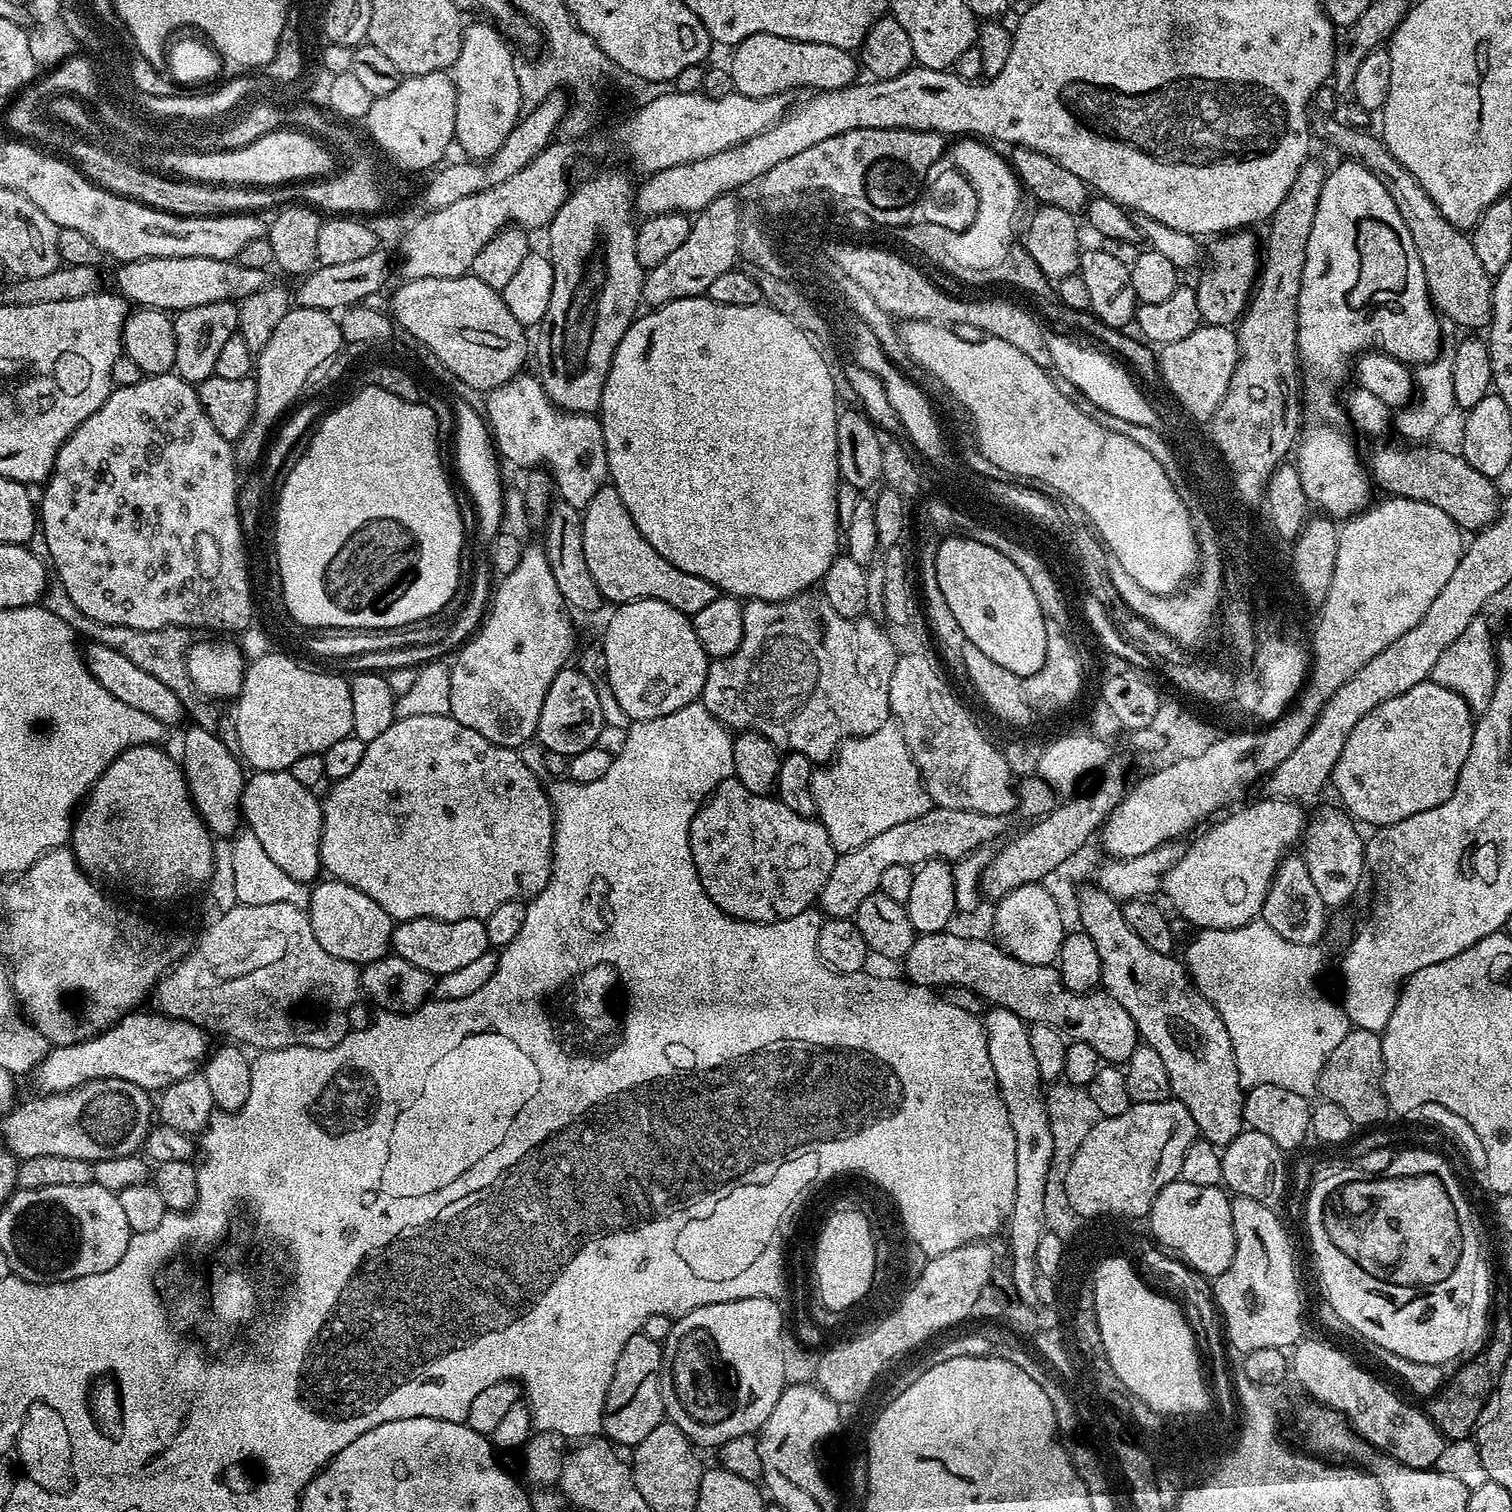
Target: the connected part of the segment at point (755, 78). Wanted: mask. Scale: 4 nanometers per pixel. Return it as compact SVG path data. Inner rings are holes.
M750 34L741 44L731 49L732 87L735 91L750 98L770 98L791 93L791 88L812 88L808 90L823 90L832 92L836 88L847 88L857 79L858 60L849 49L838 46L826 46L814 42L798 42L790 38L778 38L778 34Z

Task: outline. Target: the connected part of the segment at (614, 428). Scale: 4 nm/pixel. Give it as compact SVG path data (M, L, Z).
M707 295L691 296L675 300L669 304L661 304L648 310L648 313L637 315L636 319L622 334L622 342L618 342L618 350L614 350L614 358L610 366L610 374L606 378L606 386L602 390L602 402L598 409L598 419L602 426L602 434L606 442L606 458L608 459L608 474L610 483L616 487L618 494L622 494L622 502L626 502L626 510L630 510L630 518L634 518L634 526L678 570L686 570L686 574L694 574L698 578L706 578L706 582L713 584L721 593L737 598L749 600L789 600L791 596L798 596L802 592L809 591L813 586L819 585L823 581L826 570L830 568L830 562L834 562L838 555L838 549L842 544L842 525L836 519L836 490L841 483L839 470L838 437L835 434L838 407L836 408L836 384L832 381L832 372L828 369L828 360L822 353L814 350L801 330L793 325L792 322L778 310L769 307L768 304L761 302L754 306L722 306L718 302L708 299Z

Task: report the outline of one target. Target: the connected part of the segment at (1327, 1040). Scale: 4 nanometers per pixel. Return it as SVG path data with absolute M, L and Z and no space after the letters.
M1262 918L1240 928L1206 928L1195 934L1188 944L1186 967L1191 983L1218 1010L1222 1022L1226 1022L1240 1083L1245 1089L1263 1084L1282 1086L1294 1090L1294 1094L1311 1097L1319 1089L1326 1058L1330 1058L1334 1046L1350 1031L1343 1007L1339 1003L1331 1004L1316 989L1316 979L1324 968L1323 947L1286 942Z

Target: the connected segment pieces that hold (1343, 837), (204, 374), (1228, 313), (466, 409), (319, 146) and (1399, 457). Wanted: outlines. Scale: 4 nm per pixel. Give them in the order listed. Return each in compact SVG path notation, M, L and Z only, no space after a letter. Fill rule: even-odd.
M1335 807L1320 808L1313 816L1309 815L1302 837L1302 855L1306 862L1306 870L1310 870L1310 878L1318 894L1322 894L1322 902L1328 910L1350 903L1352 895L1360 888L1360 879L1366 876L1365 837L1356 833L1357 825L1343 807Z
M216 301L208 305L194 306L192 309L182 309L172 316L174 330L174 365L175 375L193 386L198 386L216 371L218 354L222 345L237 335L240 327L240 310L233 301Z
M1237 230L1227 234L1220 234L1211 241L1212 261L1208 269L1200 276L1200 284L1195 285L1198 298L1198 314L1205 325L1222 324L1232 326L1243 316L1245 308L1254 291L1254 285L1258 280L1258 240L1251 236L1251 231Z
M466 402L453 403L454 454L458 474L474 504L476 512L476 534L482 544L491 543L502 530L504 514L504 486L500 474L500 463L495 445L492 443L490 429L483 415Z
M275 130L257 137L256 140L250 141L241 148L219 150L174 150L168 155L168 160L162 164L167 164L167 168L172 172L173 177L185 181L193 181L198 184L215 184L217 186L281 186L280 184L288 184L291 180L298 180L297 182L314 181L317 178L327 177L333 171L332 160L334 164L334 156L331 151L316 136L309 134L307 131L301 130Z
M1384 444L1372 452L1372 457L1367 457L1366 467L1370 473L1370 479L1377 489L1380 488L1389 497L1405 496L1407 500L1425 500L1430 506L1438 506L1438 510L1450 514L1454 522L1461 530L1479 530L1491 524L1500 511L1501 497L1496 497L1496 488L1493 477L1482 474L1470 466L1470 462L1464 460L1459 451L1447 452L1444 448L1424 448L1428 446L1404 446L1399 448L1396 444Z

